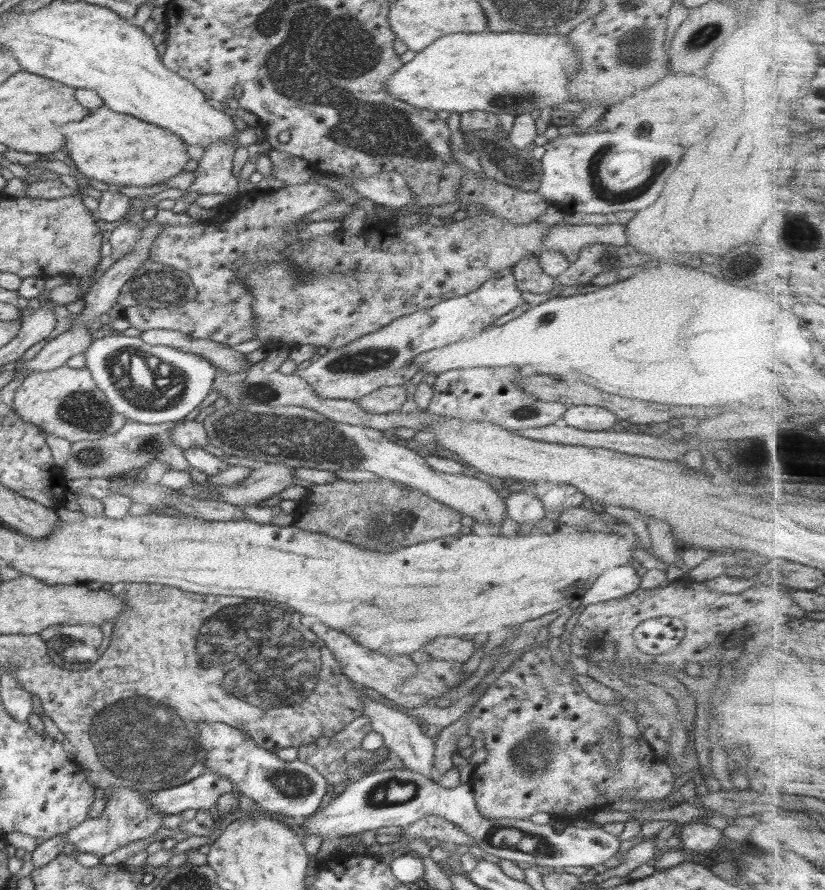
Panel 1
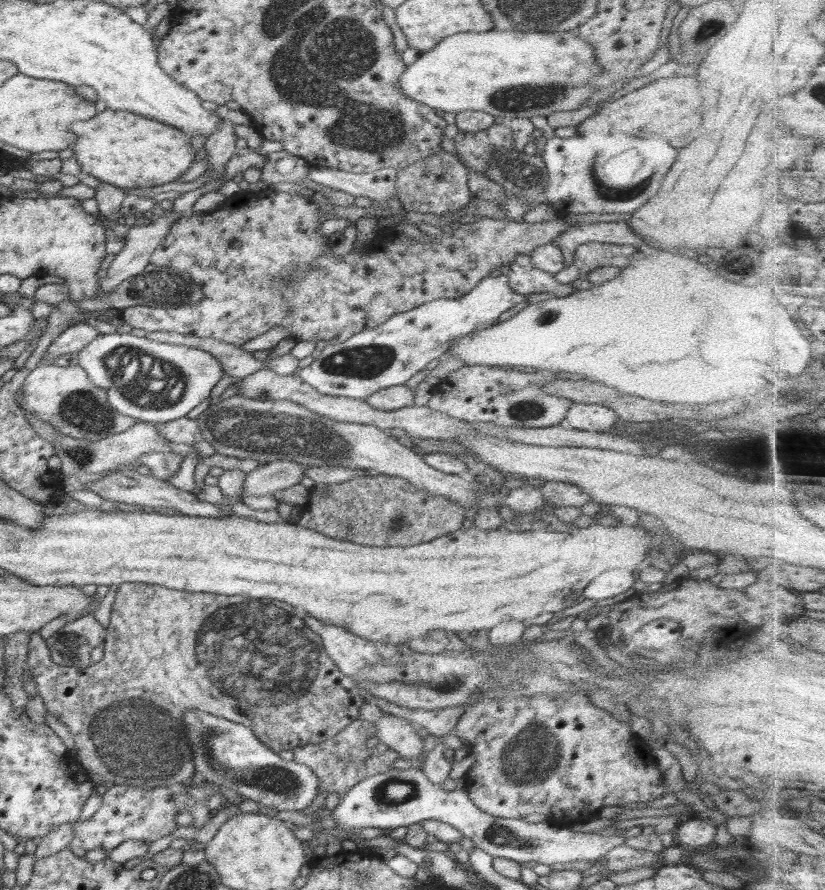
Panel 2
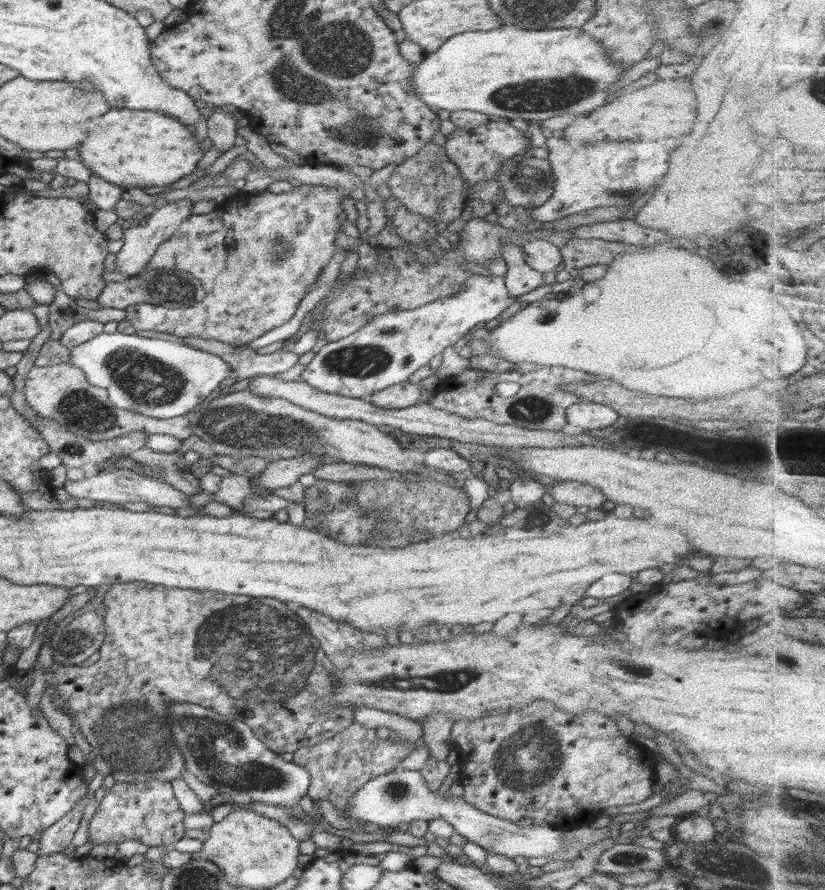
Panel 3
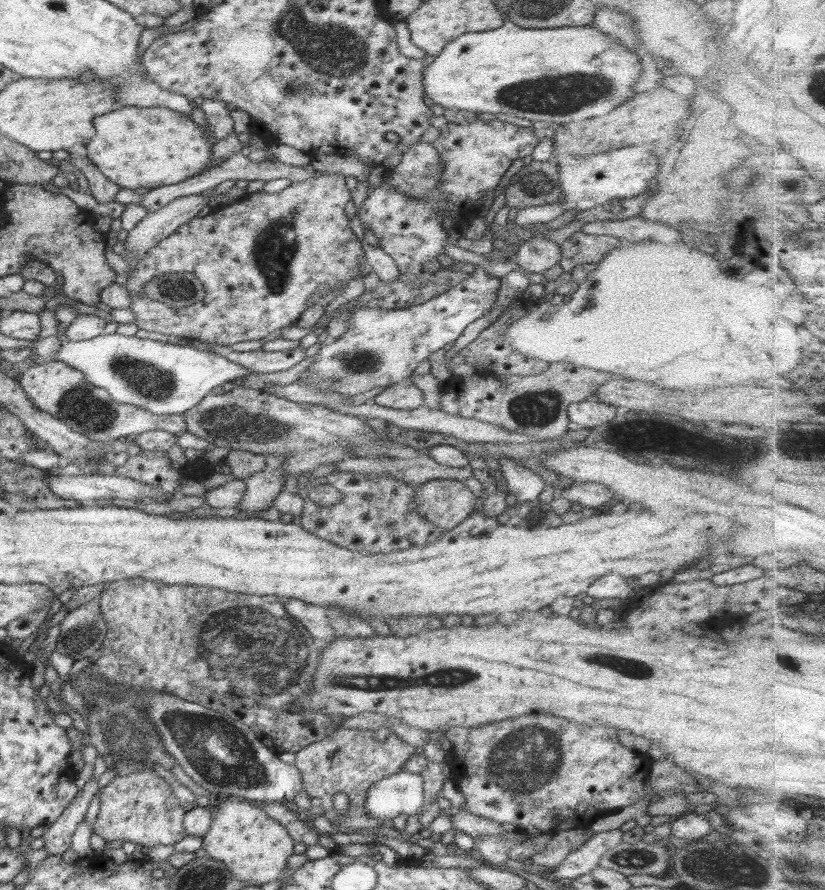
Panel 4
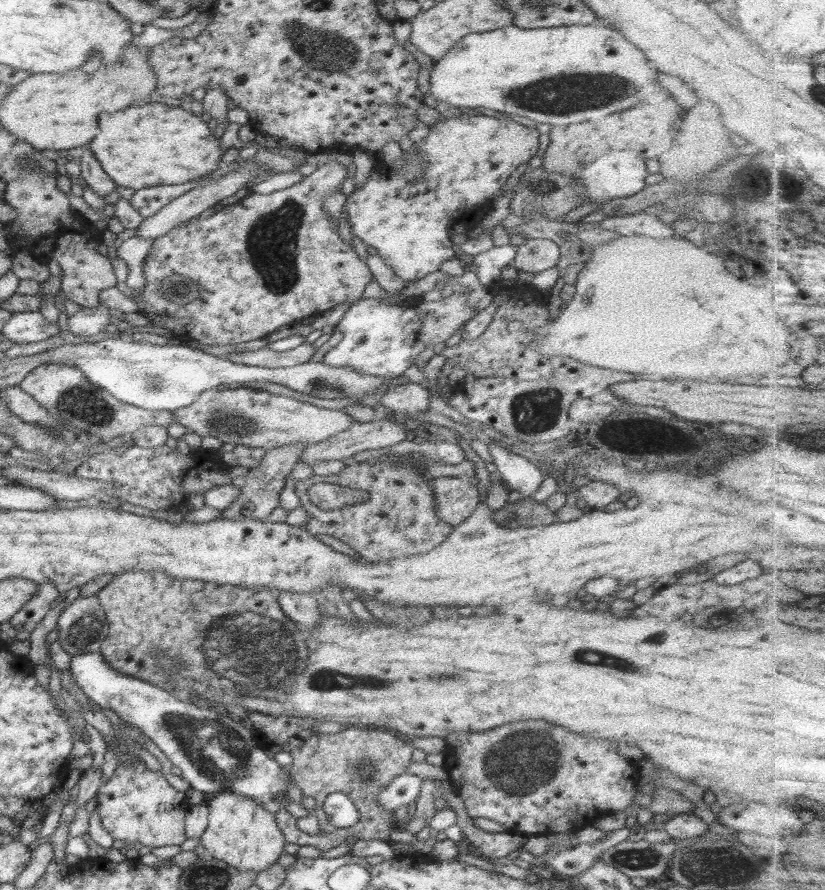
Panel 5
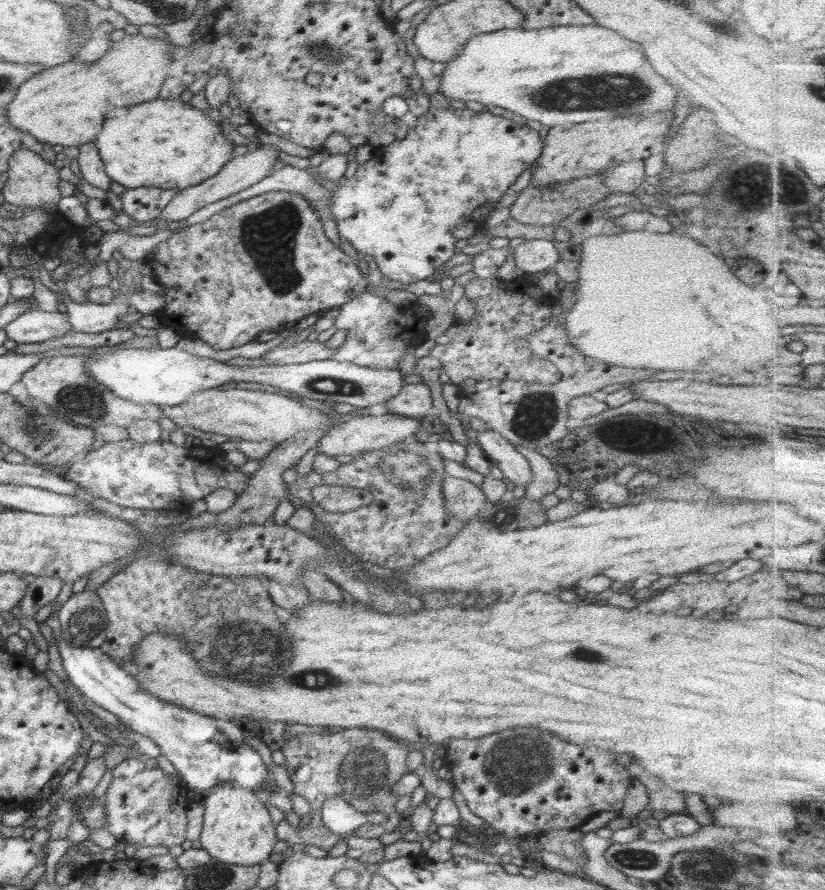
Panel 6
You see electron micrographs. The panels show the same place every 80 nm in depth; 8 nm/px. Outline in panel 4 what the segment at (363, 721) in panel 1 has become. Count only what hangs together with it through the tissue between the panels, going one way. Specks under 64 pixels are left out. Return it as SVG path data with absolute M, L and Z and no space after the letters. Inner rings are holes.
M346 728L330 733L318 742L305 746L295 753L295 765L301 772L303 788L310 798L320 798L324 803L319 814L323 814L332 825L341 829L363 829L366 831L380 828L380 820L368 818L365 811L365 796L368 789L381 778L392 776L404 770L404 764L416 753L418 748L406 743L397 735L391 733L384 740L374 739L374 731L369 729ZM344 793L349 800L349 806L358 806L358 822L351 820L353 816L337 814L333 809L333 796Z

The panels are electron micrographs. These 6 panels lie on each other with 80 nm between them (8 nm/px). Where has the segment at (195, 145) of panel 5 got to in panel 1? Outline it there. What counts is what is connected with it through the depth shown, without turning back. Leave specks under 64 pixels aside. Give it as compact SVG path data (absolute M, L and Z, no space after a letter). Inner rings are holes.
M105 105L80 122L64 124L60 132L66 138L68 154L79 172L117 188L163 184L192 165L187 145L176 134L130 114L116 114Z

